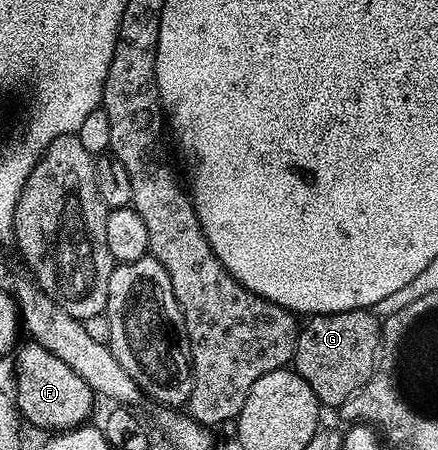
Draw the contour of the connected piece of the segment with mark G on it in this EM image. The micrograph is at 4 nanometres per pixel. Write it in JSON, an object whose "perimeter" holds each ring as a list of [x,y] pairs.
{"perimeter":[[[370,310],[342,311],[332,315],[313,315],[306,320],[307,324],[299,327],[299,335],[295,339],[295,357],[293,369],[313,389],[324,408],[339,409],[342,403],[355,393],[370,379],[375,362],[379,355],[381,323]]]}

